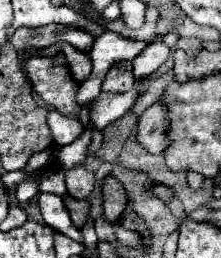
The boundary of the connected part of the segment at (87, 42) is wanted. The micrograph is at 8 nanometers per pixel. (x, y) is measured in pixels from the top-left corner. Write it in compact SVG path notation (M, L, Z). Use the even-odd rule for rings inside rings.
M65 29L65 31L59 31L55 35L57 41L67 41L71 43L75 49L87 53L93 45L93 35L89 35L87 31L79 31L79 29Z

